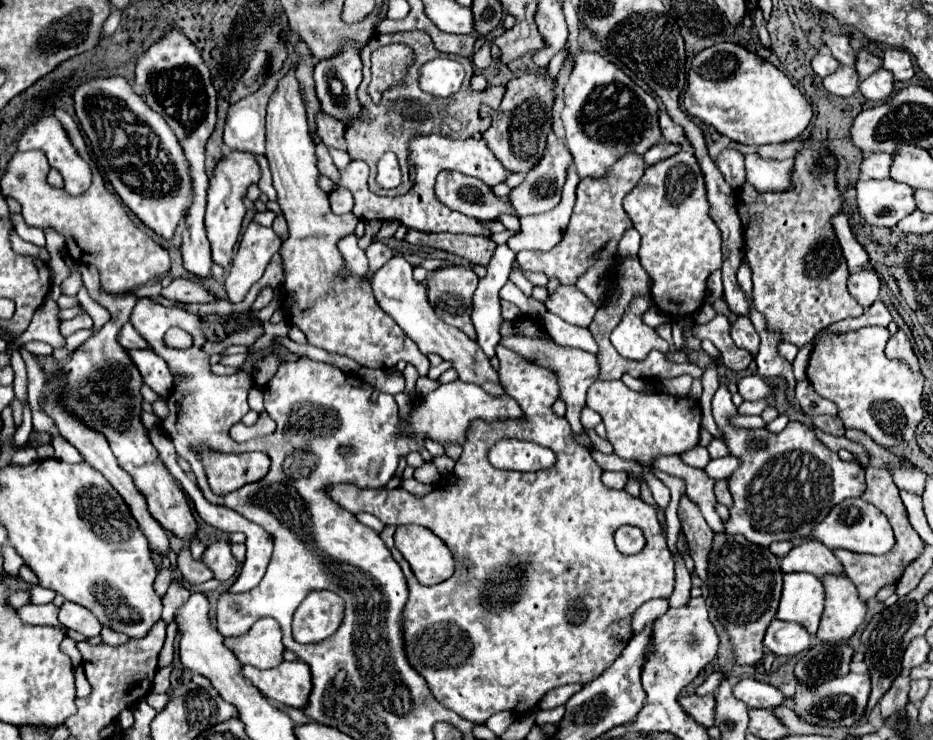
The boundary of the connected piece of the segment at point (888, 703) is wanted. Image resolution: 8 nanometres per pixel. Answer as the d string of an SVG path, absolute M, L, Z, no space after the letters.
M900 676L892 688L884 694L882 702L880 702L880 712L882 712L882 718L890 718L894 714L898 714L904 706L906 706L906 694L908 694L908 678L906 676Z

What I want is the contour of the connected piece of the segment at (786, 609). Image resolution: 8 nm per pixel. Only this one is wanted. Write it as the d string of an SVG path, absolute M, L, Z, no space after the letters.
M792 572L784 576L784 590L776 618L798 622L816 636L820 612L824 602L824 588L820 580L808 572Z

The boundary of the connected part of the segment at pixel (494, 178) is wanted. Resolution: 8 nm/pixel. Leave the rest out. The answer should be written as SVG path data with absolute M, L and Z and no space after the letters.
M428 134L428 136L412 136L410 138L410 146L408 146L408 164L414 166L414 190L406 192L404 196L398 196L398 198L388 198L388 196L376 196L374 192L368 190L368 166L362 162L362 160L352 160L348 164L346 170L340 172L340 180L332 186L332 192L338 190L338 188L346 188L352 196L354 196L354 216L360 218L360 220L398 220L400 224L404 224L406 228L414 228L414 230L420 230L420 232L464 232L464 230L470 230L470 234L476 234L476 232L486 232L484 236L488 236L488 228L484 228L478 220L474 218L468 218L468 216L460 216L460 212L450 212L448 206L444 206L436 194L434 194L434 182L436 182L436 174L440 170L458 170L466 176L474 176L486 184L500 184L506 180L506 168L500 164L500 160L494 156L494 152L488 148L488 144L484 142L484 138L480 136L470 136L466 140L460 140L460 138L452 138L452 136L440 136L440 134Z

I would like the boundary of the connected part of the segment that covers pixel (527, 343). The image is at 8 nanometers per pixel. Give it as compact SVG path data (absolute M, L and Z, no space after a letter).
M508 336L500 340L500 346L518 352L520 356L524 356L524 360L534 362L542 368L548 368L550 372L556 374L558 378L558 386L560 386L560 400L564 400L566 404L566 420L572 426L572 432L580 434L584 432L582 424L580 424L580 410L584 408L584 400L586 400L586 392L592 386L592 382L596 382L596 356L578 348L564 348L558 344L552 344L550 340L544 338L526 338L526 336Z

